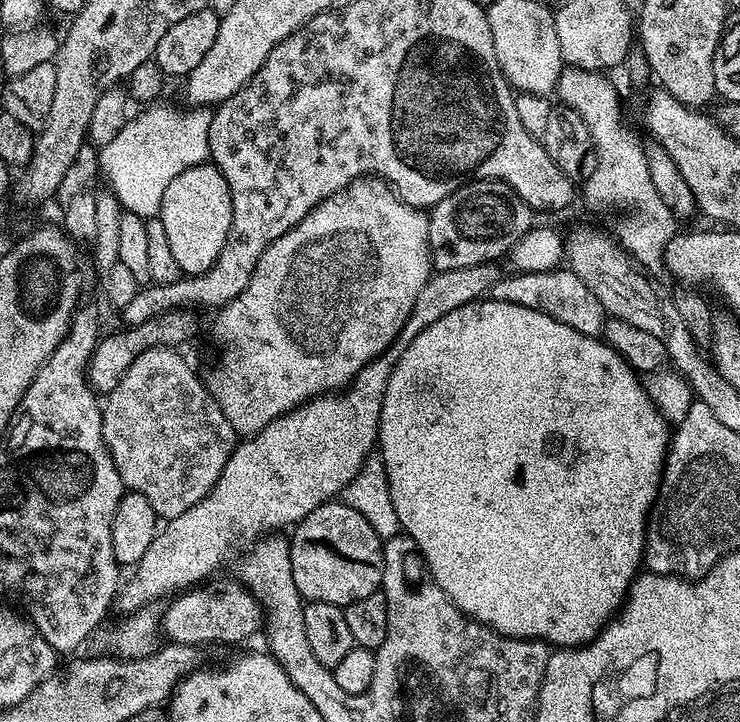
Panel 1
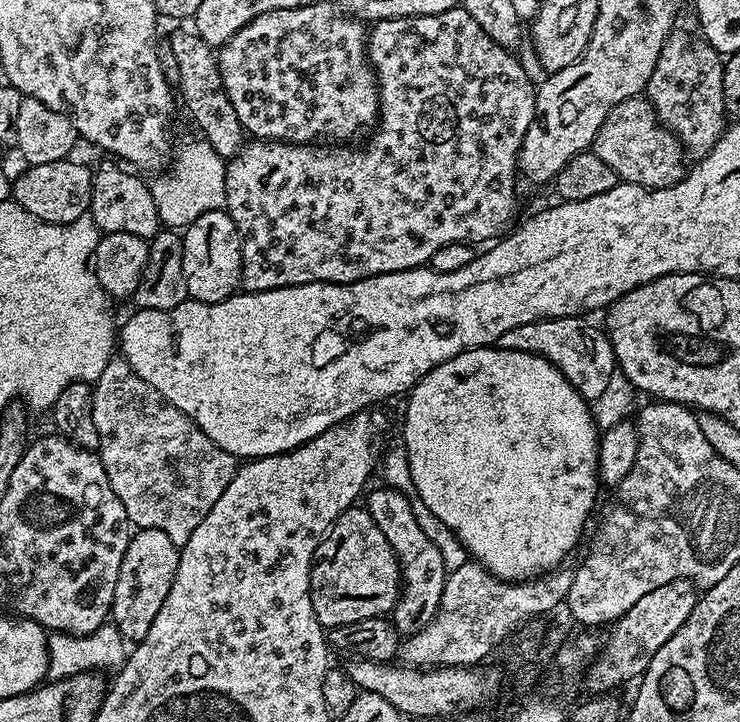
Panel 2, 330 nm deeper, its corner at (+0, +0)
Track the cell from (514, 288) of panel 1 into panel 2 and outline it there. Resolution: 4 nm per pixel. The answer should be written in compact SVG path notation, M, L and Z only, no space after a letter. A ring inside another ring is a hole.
M567 316L526 322L514 326L514 330L506 330L498 344L506 350L533 352L546 358L568 379L570 386L574 386L574 390L582 394L584 400L591 402L598 398L598 394L606 391L610 378L618 371L618 365L607 331L600 326L595 328L586 321L587 319L578 316Z

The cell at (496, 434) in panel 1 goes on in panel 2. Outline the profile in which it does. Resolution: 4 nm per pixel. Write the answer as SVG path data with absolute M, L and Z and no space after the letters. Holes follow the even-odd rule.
M485 346L482 348L471 348L466 350L462 354L458 354L454 358L450 358L446 362L442 362L438 366L434 366L434 370L430 370L421 380L412 387L411 392L407 393L406 401L408 405L404 408L404 436L402 436L402 442L406 446L408 451L408 457L410 458L410 474L414 478L414 486L418 490L418 494L422 498L422 502L429 507L429 510L442 522L446 524L457 537L461 543L464 544L464 548L467 555L471 557L475 563L484 567L487 572L493 572L499 580L507 581L525 581L531 577L537 577L543 573L549 573L553 569L559 569L564 564L563 560L567 558L572 552L572 547L580 540L580 535L584 532L584 527L588 524L588 515L592 512L592 507L596 504L596 491L602 488L601 478L599 474L599 446L601 433L596 427L596 422L592 418L592 410L589 401L582 398L582 394L578 394L578 390L574 390L574 386L570 386L570 382L565 376L560 373L557 368L549 362L546 358L542 358L538 354L533 352L523 352L522 350L506 350L499 346Z

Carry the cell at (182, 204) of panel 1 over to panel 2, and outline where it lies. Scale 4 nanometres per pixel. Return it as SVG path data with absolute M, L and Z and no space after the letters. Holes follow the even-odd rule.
M227 211L203 212L193 224L183 229L182 235L182 270L186 274L189 297L198 302L213 304L237 295L240 288L240 271L244 265L242 246L236 224L229 218Z

